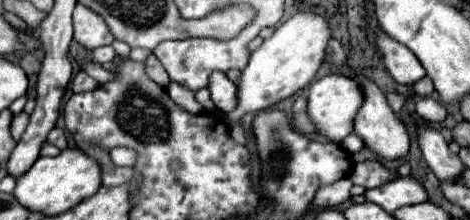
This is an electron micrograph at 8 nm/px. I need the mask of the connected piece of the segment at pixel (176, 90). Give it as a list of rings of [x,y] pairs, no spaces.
[[[169,81],[167,91],[169,91],[171,99],[175,99],[177,105],[181,105],[183,109],[187,109],[189,113],[199,113],[199,111],[203,111],[203,107],[195,101],[193,91],[187,89],[185,85],[179,85],[179,83],[175,83],[175,81]]]

